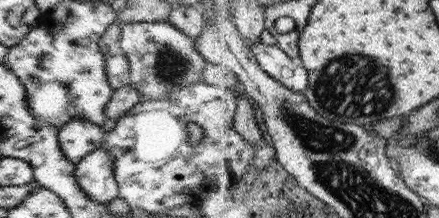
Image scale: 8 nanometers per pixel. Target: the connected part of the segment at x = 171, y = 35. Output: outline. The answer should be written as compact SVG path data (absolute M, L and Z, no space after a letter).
M168 20L125 23L121 26L120 47L129 61L130 84L140 92L142 99L159 99L185 85L203 82L207 61L196 49L195 39L186 37L180 30Z

